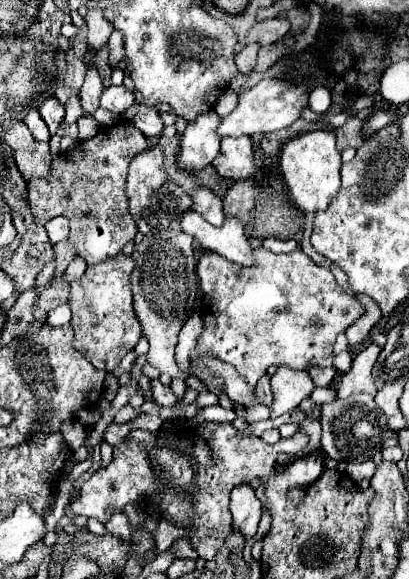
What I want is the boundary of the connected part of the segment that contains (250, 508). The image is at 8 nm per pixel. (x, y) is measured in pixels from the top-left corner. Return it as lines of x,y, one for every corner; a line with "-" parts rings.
238,485
230,493
230,513
232,513
232,529
242,533
244,539
252,539
256,535
260,515
262,515
262,503
254,495
252,487

